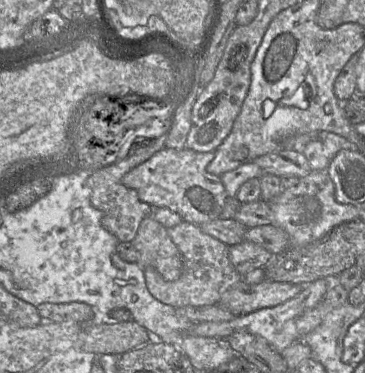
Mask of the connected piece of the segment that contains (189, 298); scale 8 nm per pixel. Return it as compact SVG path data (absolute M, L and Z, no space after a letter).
M182 221L177 226L168 228L168 235L182 256L181 276L175 281L167 281L152 266L143 270L148 291L160 302L176 309L217 304L227 290L241 281L240 274L230 262L229 247L204 233L198 225Z

